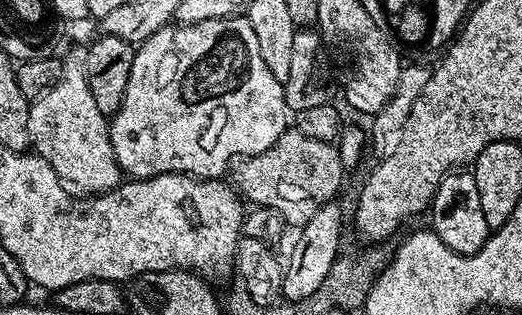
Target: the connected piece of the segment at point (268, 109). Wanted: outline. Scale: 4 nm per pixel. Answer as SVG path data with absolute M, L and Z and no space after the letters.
M232 16L229 18L213 18L190 24L176 25L176 30L164 28L156 32L152 38L146 38L135 51L133 68L129 72L129 84L123 104L119 111L110 119L110 136L116 158L122 171L131 176L154 176L156 174L173 174L176 172L190 172L195 176L219 176L223 165L230 158L260 154L272 146L283 131L288 129L289 109L284 98L284 83L269 68L263 58L261 44L257 40L257 32L253 30L251 19L246 16Z

